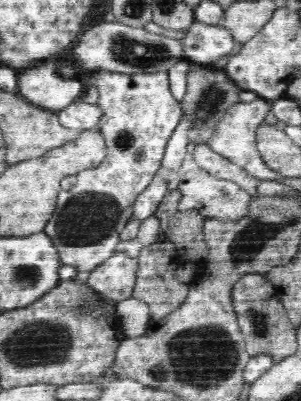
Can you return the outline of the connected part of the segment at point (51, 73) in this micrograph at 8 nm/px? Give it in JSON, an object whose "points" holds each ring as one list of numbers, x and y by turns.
{"points":[[56,62,17,71,17,94,44,110,59,111,85,94,87,87,76,79,66,80,56,72]]}

